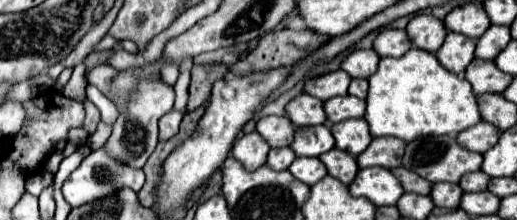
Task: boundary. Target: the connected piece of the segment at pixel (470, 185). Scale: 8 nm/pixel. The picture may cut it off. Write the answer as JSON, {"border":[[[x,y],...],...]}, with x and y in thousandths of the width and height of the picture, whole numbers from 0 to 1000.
{"border":[[[915,777],[915,786],[899,786],[888,823],[888,850],[896,868],[938,868],[946,841],[946,795],[930,786],[930,777]]]}

